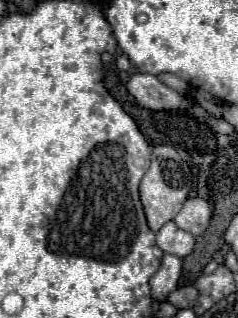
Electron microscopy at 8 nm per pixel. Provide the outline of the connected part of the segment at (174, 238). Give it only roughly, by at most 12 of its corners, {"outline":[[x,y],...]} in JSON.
{"outline":[[167,222],[157,232],[157,246],[185,258],[195,238]]}

